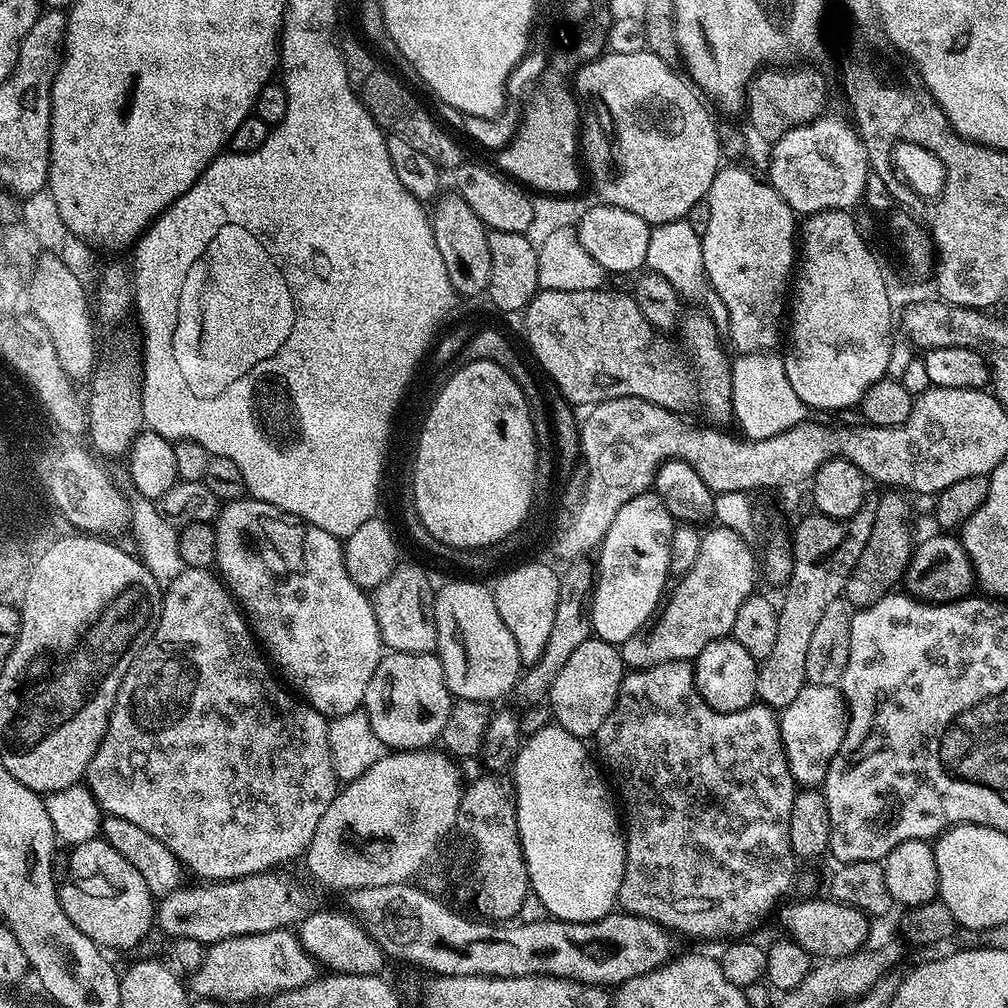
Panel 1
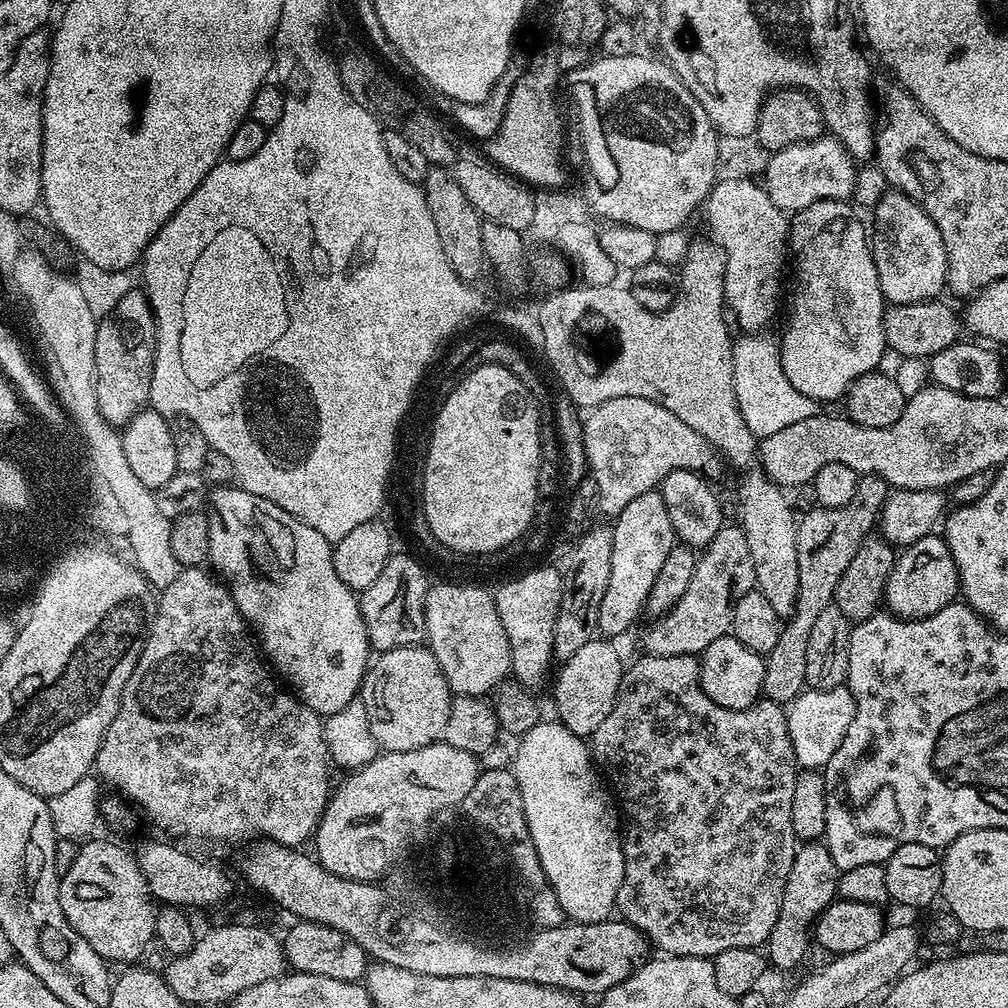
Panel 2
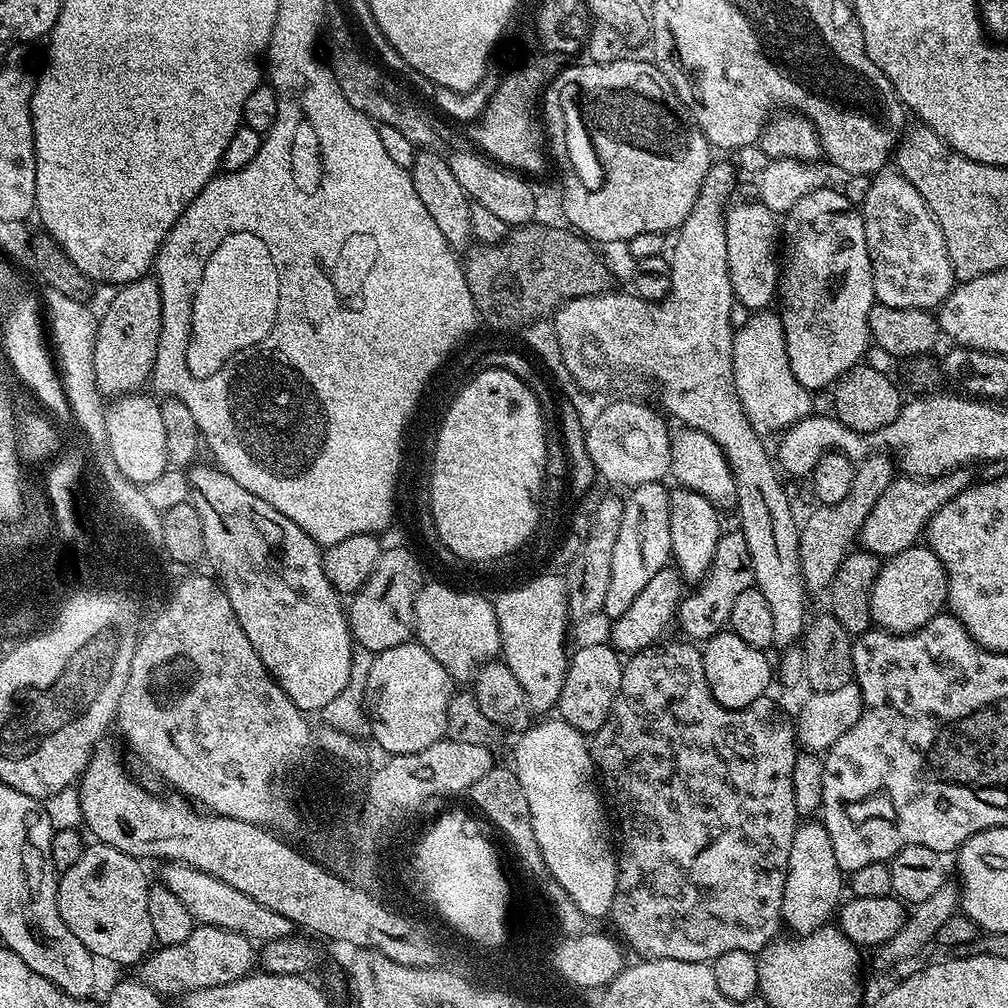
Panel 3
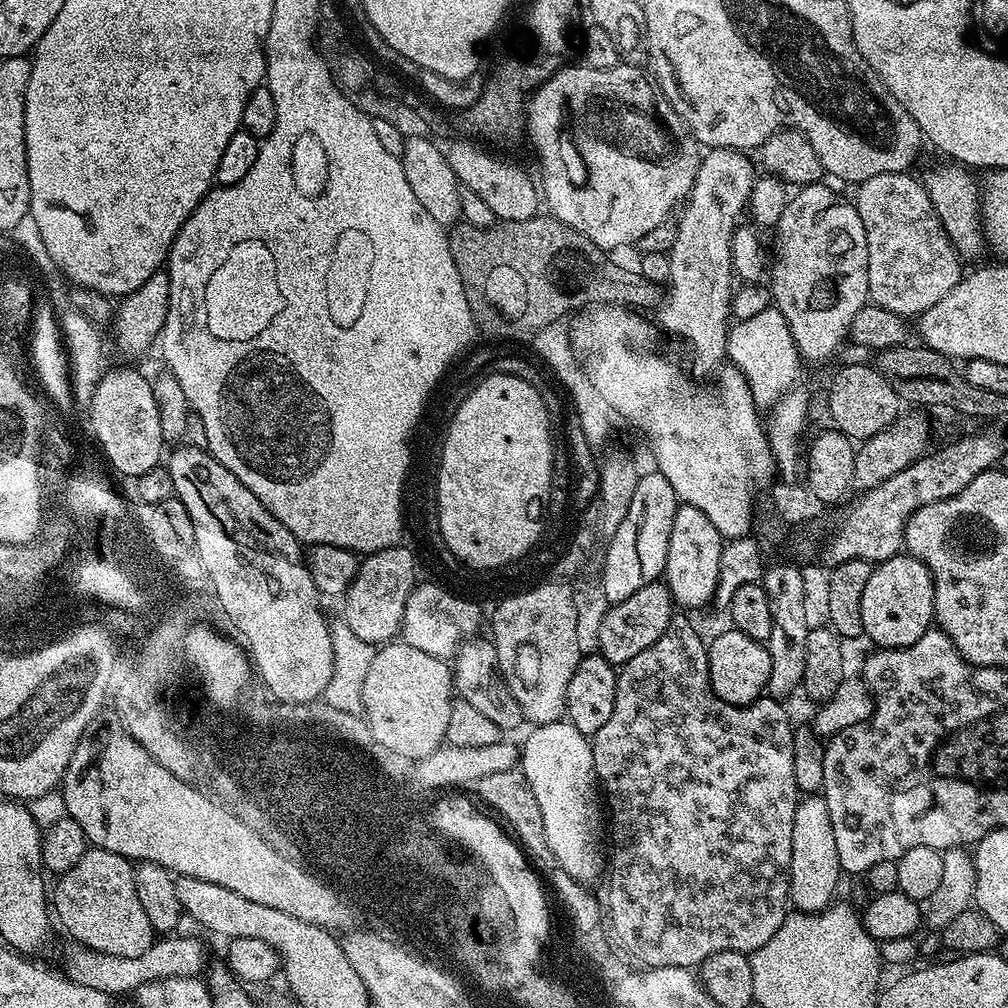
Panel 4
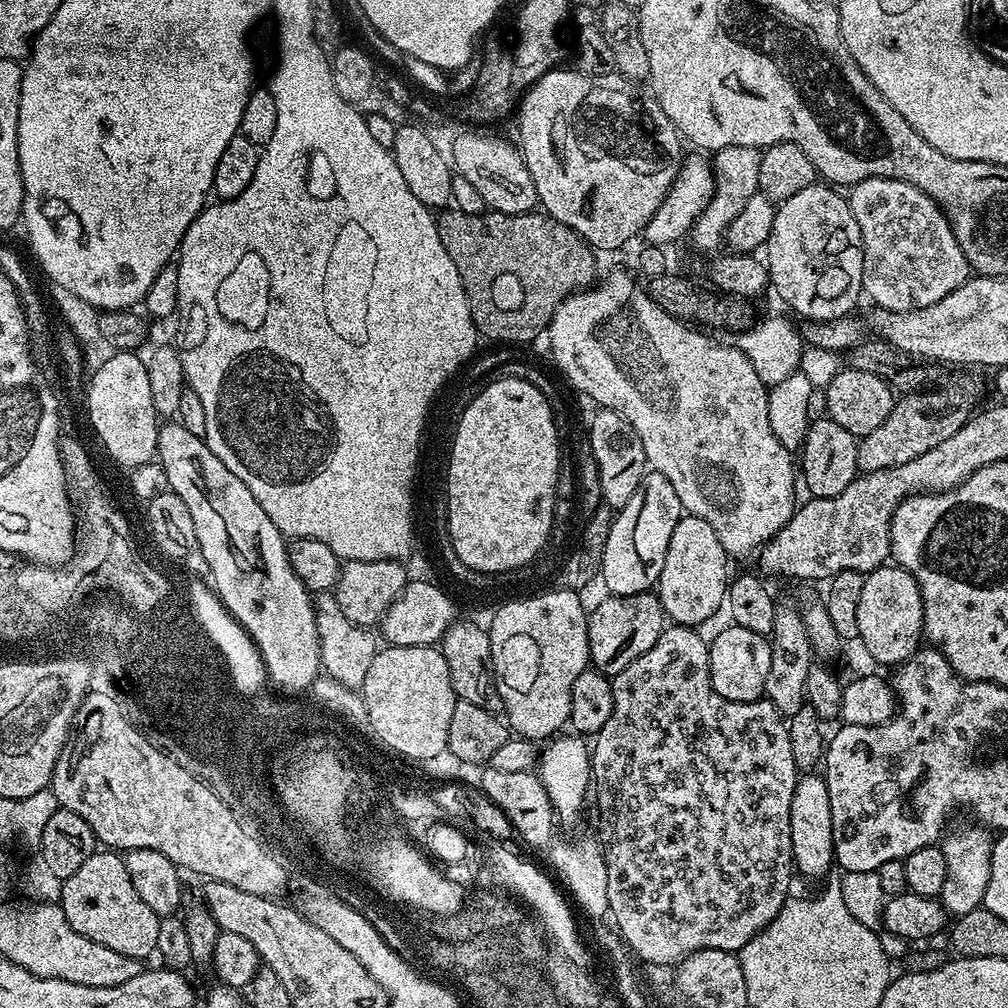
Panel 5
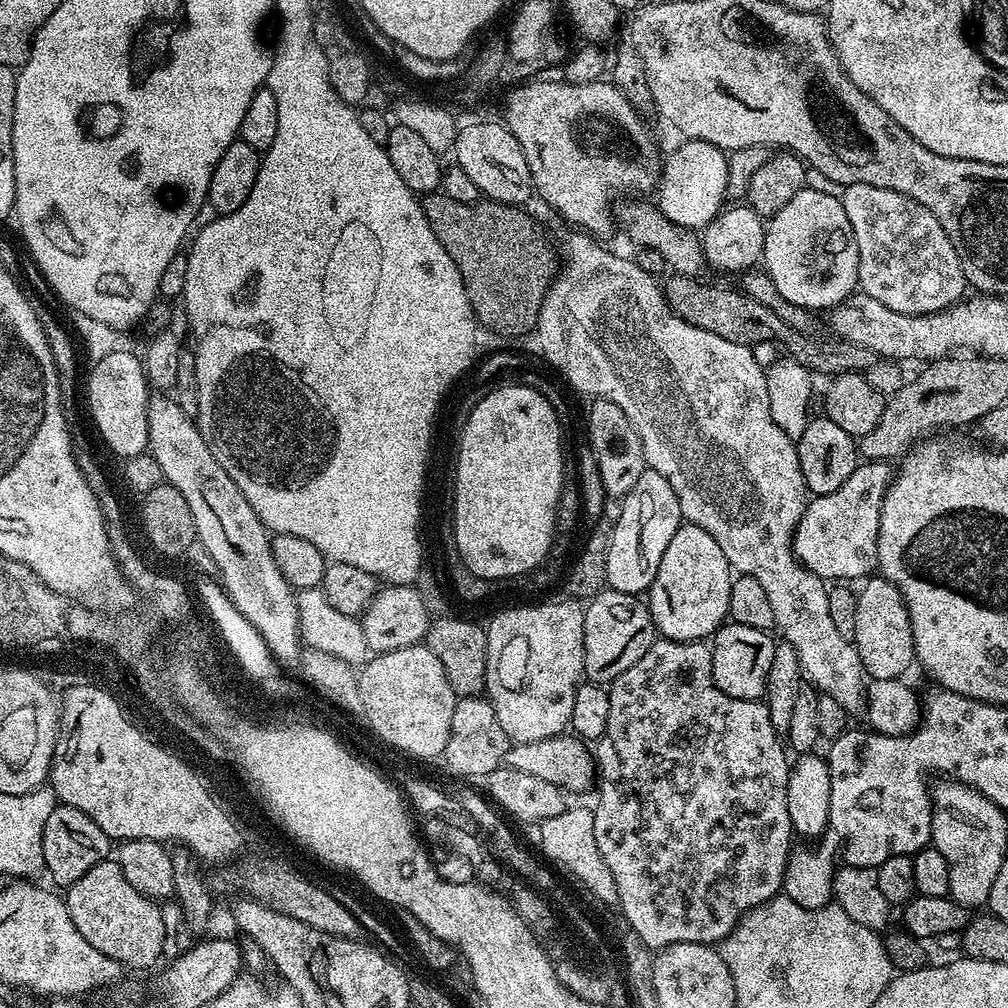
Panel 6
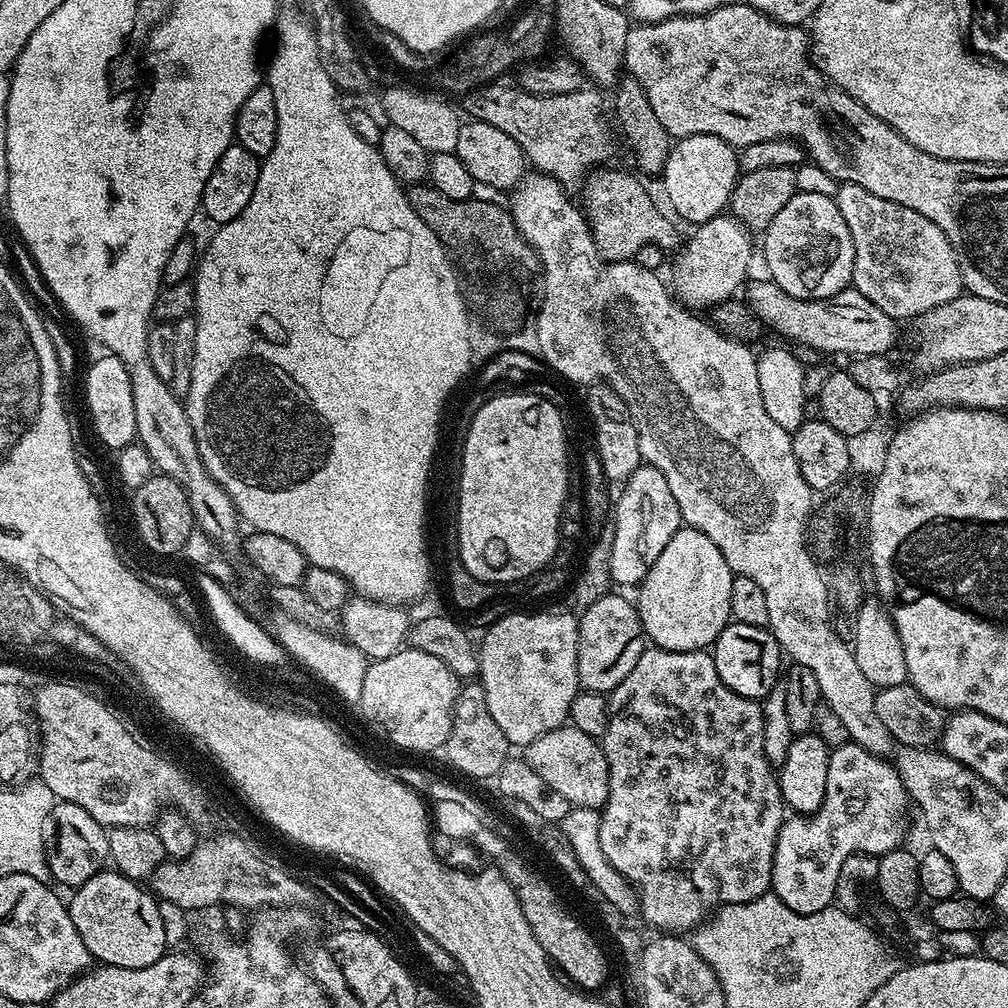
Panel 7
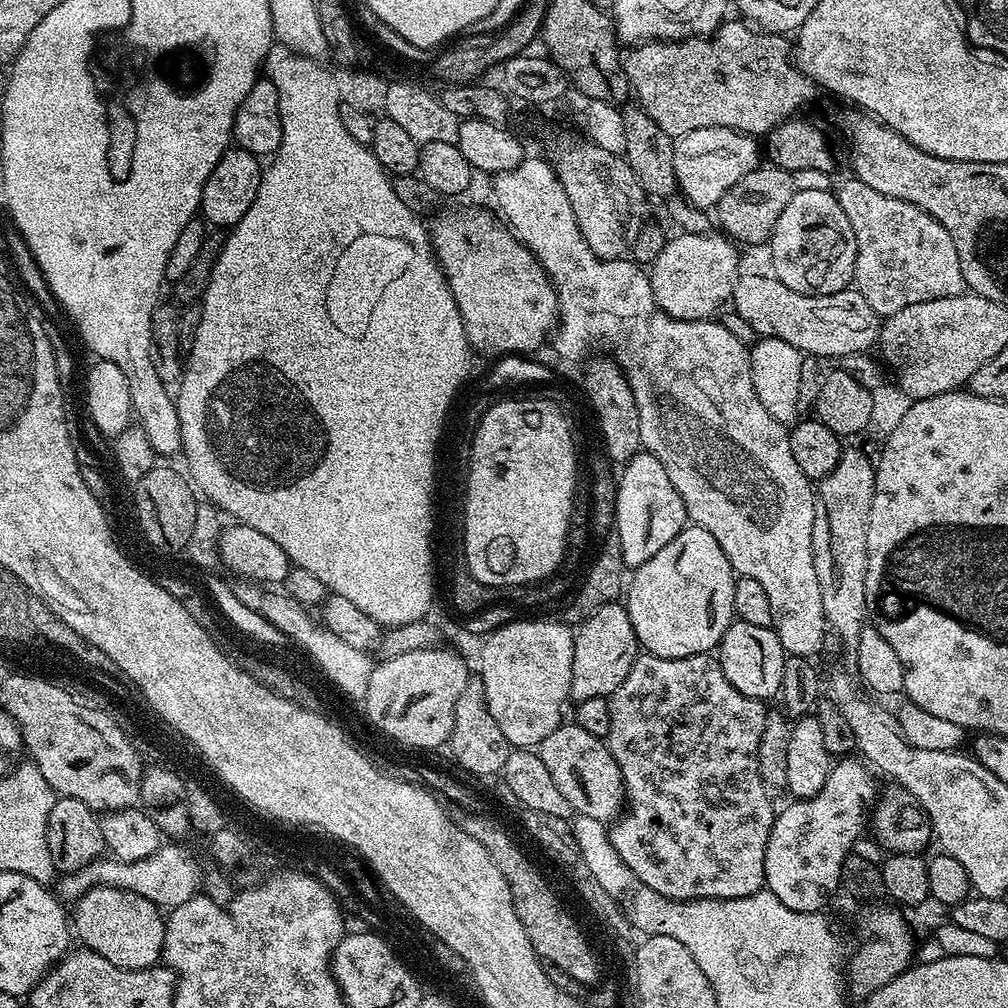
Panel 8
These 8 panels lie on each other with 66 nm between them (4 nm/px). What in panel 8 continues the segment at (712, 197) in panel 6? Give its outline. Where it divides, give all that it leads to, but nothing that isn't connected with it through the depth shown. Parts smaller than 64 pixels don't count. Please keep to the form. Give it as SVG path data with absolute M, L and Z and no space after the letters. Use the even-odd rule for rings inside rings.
M699 128L674 143L674 174L679 195L705 210L715 209L726 190L762 164L762 148L757 137L729 128Z

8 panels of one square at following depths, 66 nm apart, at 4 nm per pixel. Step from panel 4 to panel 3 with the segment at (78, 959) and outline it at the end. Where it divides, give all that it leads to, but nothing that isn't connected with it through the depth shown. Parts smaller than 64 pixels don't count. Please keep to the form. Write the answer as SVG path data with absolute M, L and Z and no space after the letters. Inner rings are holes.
M201 924L193 927L186 942L157 947L145 956L138 968L138 978L165 998L170 998L170 995L183 997L194 990L233 984L235 980L241 980L253 971L258 952L252 947L253 941L247 936L218 926Z

